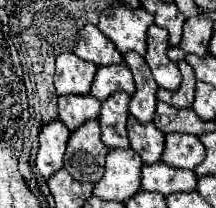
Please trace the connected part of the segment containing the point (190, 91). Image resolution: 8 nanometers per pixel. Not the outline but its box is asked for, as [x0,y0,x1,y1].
[157,60,195,108]

